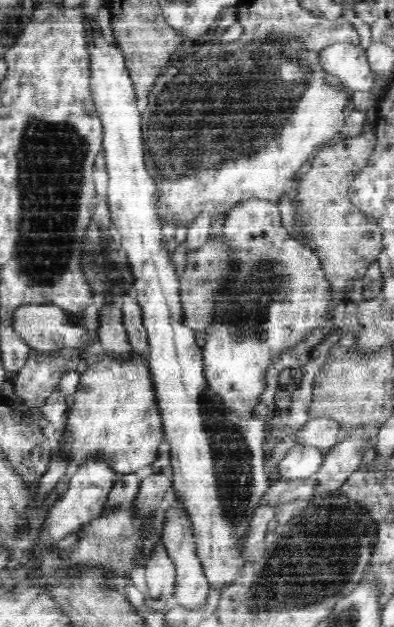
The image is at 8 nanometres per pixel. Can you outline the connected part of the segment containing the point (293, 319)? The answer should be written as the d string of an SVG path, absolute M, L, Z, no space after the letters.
M267 201L240 203L240 207L236 207L226 219L220 236L228 252L228 273L224 278L219 278L221 283L212 298L210 325L205 331L206 343L201 347L202 369L209 389L220 398L228 411L240 416L240 419L254 418L254 411L266 391L270 367L286 351L300 345L312 331L331 327L328 338L332 338L332 348L348 348L354 343L354 340L348 339L347 331L339 322L336 305L342 298L336 294L332 280L328 280L320 256L312 247L290 236L280 217L277 205Z

